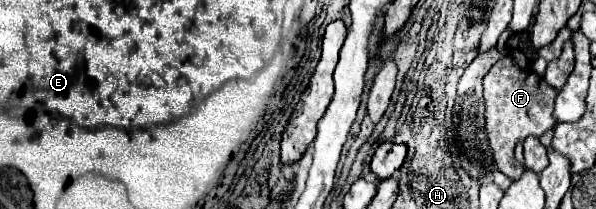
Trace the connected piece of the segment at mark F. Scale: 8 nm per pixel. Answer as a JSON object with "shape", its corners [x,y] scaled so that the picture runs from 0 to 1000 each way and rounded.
{"shape":[[[841,282],[824,321],[824,340],[810,368],[810,426],[810,464],[817,493],[814,617],[820,694],[827,713],[831,789],[841,828],[864,866],[871,856],[871,837],[878,837],[874,780],[861,751],[864,684],[884,656],[908,656],[918,617],[931,608],[931,569],[924,541],[935,435],[921,416],[898,340],[871,330],[857,282]]]}

